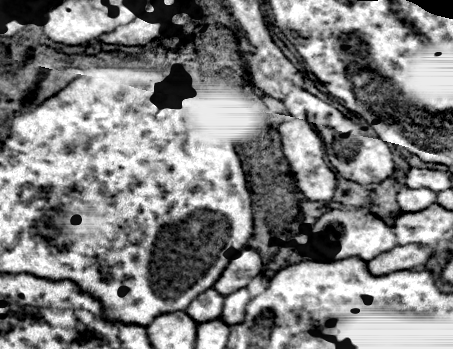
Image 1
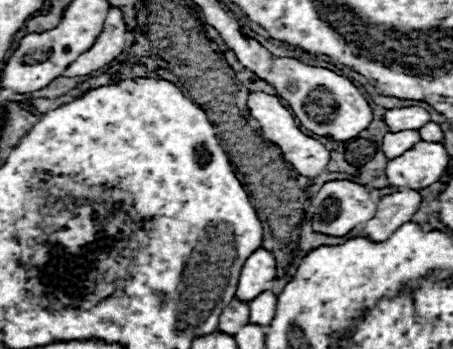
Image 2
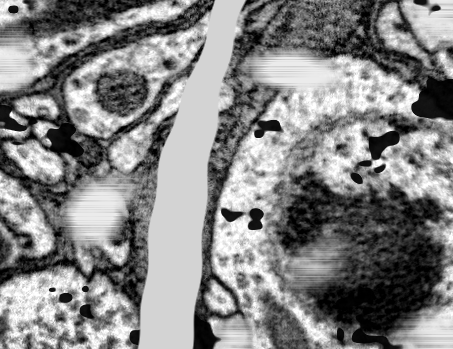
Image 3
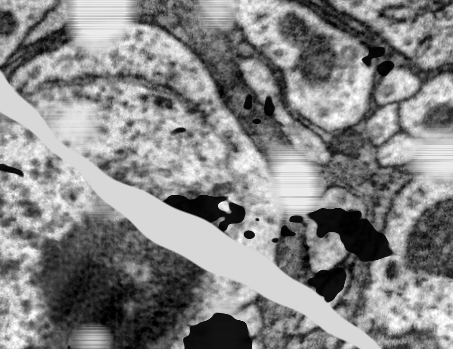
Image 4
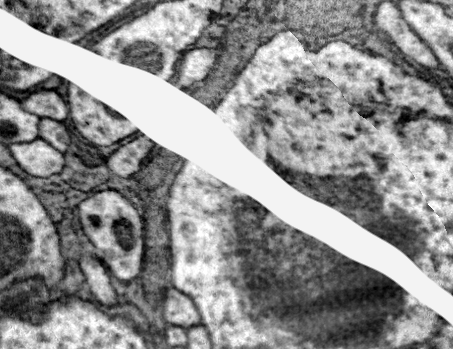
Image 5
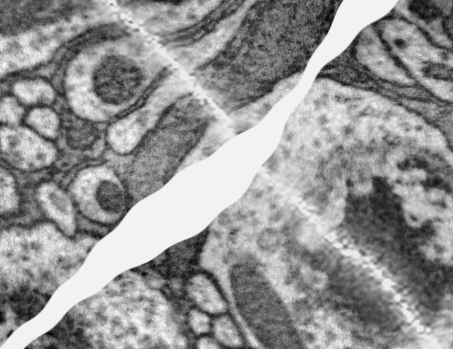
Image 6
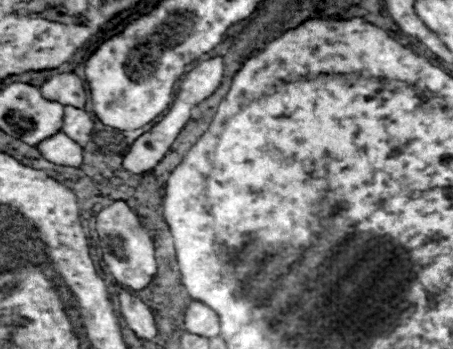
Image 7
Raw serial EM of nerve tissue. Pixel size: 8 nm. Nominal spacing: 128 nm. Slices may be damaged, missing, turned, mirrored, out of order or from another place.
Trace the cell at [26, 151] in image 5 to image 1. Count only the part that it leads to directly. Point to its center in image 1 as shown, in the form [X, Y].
[428, 227]

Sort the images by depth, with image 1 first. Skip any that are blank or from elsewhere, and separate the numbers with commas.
1, 2, 6, 3, 5, 4, 7

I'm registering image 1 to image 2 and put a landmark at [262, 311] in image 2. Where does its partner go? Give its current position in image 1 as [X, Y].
[231, 317]

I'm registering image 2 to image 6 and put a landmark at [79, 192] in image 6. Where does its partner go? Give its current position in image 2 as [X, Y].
[355, 213]

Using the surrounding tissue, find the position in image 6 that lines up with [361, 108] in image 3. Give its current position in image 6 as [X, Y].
[354, 117]

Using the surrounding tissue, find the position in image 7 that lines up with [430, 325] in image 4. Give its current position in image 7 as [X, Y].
[24, 328]

